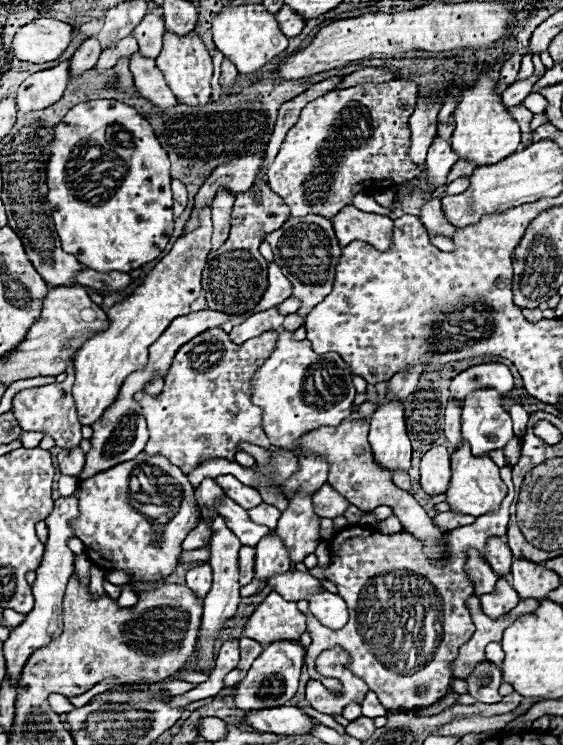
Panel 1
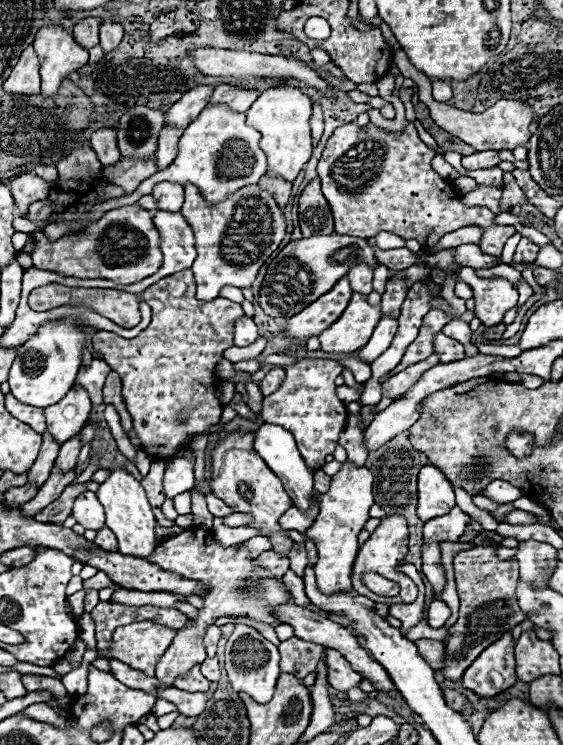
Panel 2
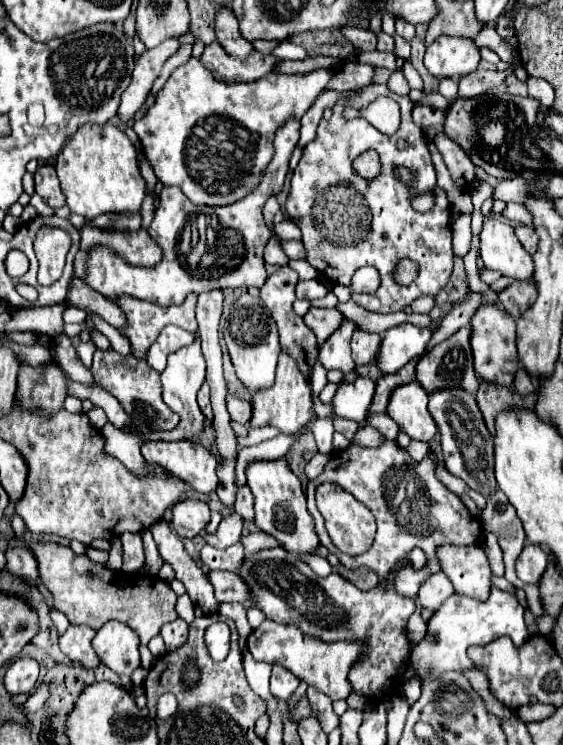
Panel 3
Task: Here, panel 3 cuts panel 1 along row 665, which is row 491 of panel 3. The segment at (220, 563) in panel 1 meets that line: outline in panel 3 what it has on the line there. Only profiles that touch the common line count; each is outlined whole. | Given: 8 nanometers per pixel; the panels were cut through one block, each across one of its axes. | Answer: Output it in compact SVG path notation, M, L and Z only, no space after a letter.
M146 440L142 442L142 456L148 462L156 462L180 480L188 482L194 490L210 494L218 486L216 458L198 442L180 440Z

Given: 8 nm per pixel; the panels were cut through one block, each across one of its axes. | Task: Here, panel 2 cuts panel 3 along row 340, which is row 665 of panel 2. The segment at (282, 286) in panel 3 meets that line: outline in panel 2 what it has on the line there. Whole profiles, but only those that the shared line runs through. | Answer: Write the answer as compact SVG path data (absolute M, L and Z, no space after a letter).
M300 638L280 642L278 650L280 650L280 670L294 674L298 680L314 672L324 654L324 646Z

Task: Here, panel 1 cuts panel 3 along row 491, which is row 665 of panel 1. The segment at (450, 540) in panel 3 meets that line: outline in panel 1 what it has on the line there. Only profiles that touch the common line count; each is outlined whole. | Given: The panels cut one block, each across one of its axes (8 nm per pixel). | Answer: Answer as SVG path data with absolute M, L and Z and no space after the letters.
M504 466L500 474L508 484L508 496L500 510L478 516L476 522L446 532L440 540L446 554L444 566L430 562L424 554L424 542L408 532L380 534L376 530L350 526L332 538L330 566L326 570L316 566L310 574L316 578L330 578L338 586L338 594L348 602L350 622L342 630L328 630L308 612L306 600L298 602L298 610L306 616L306 632L312 636L312 644L306 650L310 678L320 680L328 690L338 690L340 682L318 674L314 662L320 650L344 646L350 656L348 670L364 678L386 710L424 708L444 696L444 688L448 688L452 678L450 662L458 656L458 646L468 642L474 634L470 610L466 608L466 598L474 594L472 578L464 570L468 550L474 548L480 558L484 558L486 540L506 534L508 506L514 500L512 468Z

